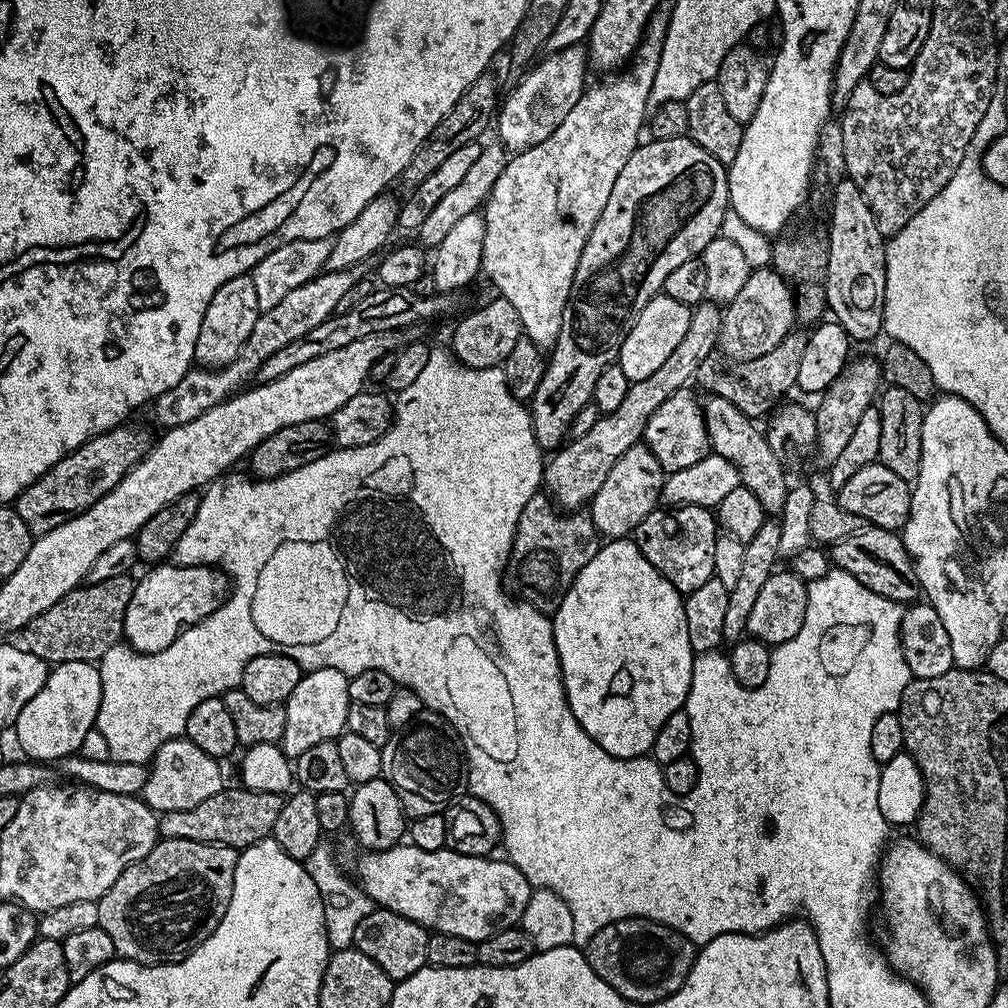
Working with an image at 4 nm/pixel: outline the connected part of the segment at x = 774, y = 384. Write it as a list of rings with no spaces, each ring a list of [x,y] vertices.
[[[802,330],[788,332],[782,342],[774,346],[767,354],[759,358],[741,360],[733,363],[729,372],[714,372],[709,361],[702,363],[694,377],[695,384],[707,393],[722,397],[742,410],[748,417],[758,420],[771,413],[773,408],[789,389],[797,382],[799,364],[802,363],[803,351],[806,350],[807,333]]]

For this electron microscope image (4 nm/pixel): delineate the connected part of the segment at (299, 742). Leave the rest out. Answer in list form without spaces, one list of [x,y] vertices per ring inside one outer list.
[[[322,667],[301,675],[294,694],[286,701],[286,730],[282,749],[289,758],[301,756],[310,746],[323,740],[336,740],[339,732],[345,731],[348,722],[348,681],[349,677],[333,667]]]

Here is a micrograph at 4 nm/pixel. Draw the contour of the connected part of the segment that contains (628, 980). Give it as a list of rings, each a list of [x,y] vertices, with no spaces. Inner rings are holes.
[[[631,916],[618,922],[610,922],[590,938],[586,945],[588,965],[602,978],[602,982],[609,984],[622,998],[633,1000],[637,1006],[650,1006],[662,998],[677,992],[686,982],[686,974],[696,961],[697,945],[692,944],[680,932],[675,932],[670,926],[659,924],[657,920],[642,920],[639,916]]]

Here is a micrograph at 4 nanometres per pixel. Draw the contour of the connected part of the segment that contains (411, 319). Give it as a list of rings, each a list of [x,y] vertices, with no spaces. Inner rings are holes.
[[[377,287],[369,297],[363,298],[358,306],[351,307],[346,313],[338,313],[326,318],[302,338],[290,342],[288,346],[266,358],[259,370],[258,376],[261,381],[282,378],[282,374],[290,374],[294,366],[302,366],[302,362],[310,362],[310,358],[318,358],[322,354],[330,354],[330,350],[342,350],[342,346],[350,346],[350,342],[358,342],[358,338],[366,338],[366,334],[375,332],[394,332],[420,326],[423,320],[432,320],[443,312],[452,308],[453,297],[448,294],[437,294],[432,297],[423,297],[414,294],[410,288],[386,288]]]

